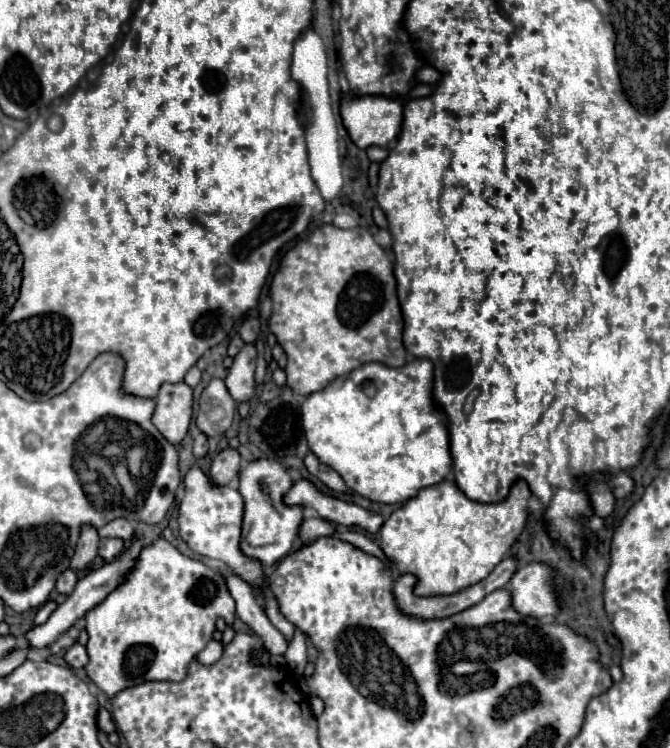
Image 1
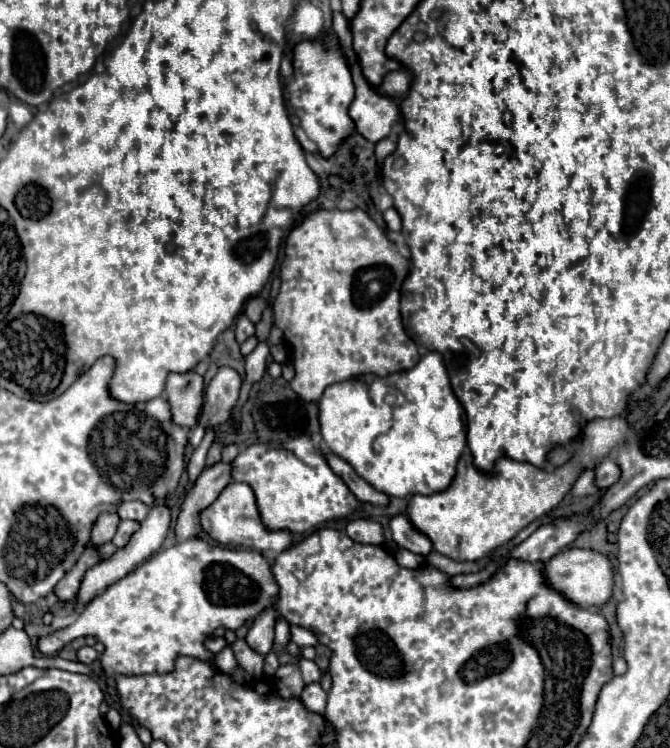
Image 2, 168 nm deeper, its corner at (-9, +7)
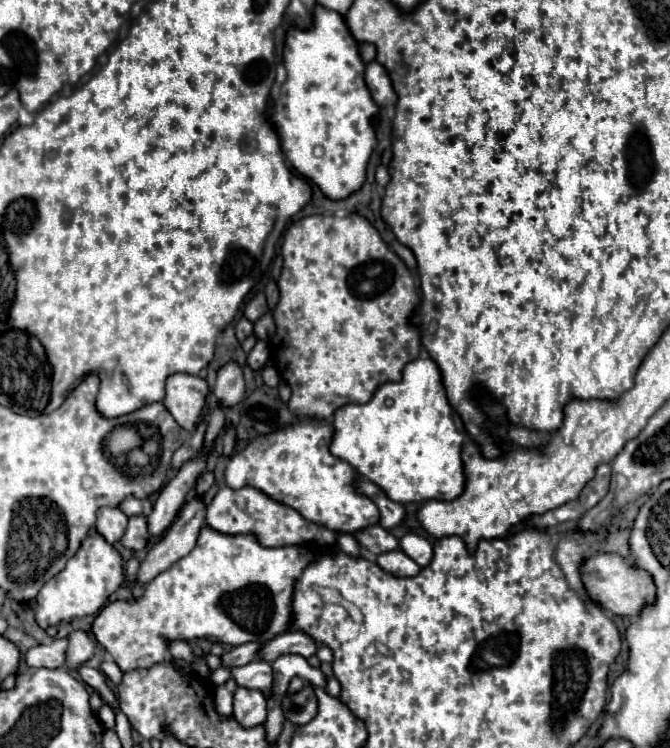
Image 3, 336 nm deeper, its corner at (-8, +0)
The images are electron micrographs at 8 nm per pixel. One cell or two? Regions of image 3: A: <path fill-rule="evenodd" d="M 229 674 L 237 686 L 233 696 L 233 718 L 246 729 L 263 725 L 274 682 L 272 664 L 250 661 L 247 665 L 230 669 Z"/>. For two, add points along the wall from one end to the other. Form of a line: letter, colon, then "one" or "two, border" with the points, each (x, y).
A: two, border (237, 687), (243, 686), (245, 688), (257, 689), (266, 700)

